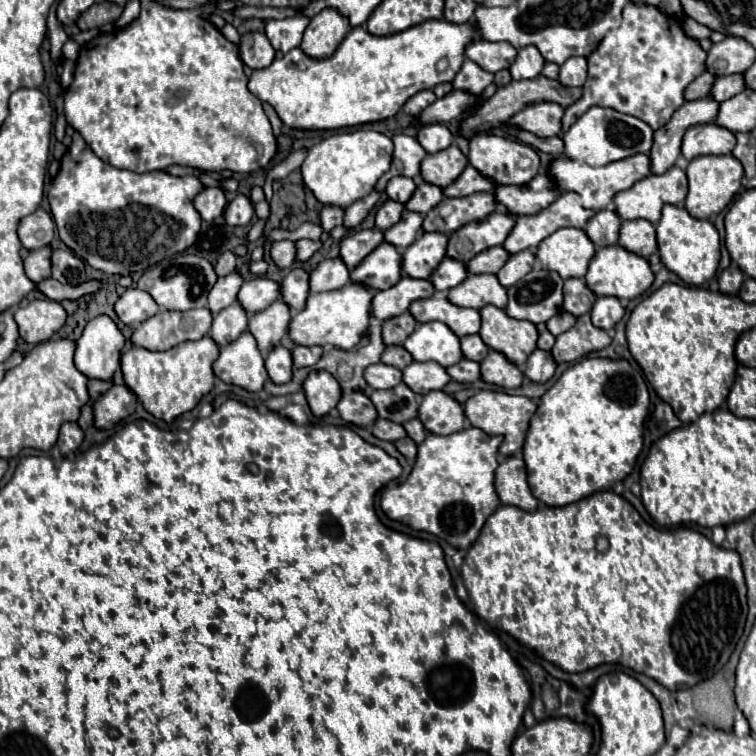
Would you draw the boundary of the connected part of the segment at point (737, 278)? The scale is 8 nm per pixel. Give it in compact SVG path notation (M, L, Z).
M731 263L719 275L719 291L725 295L737 295L741 289L741 283L743 283L743 273L735 263Z

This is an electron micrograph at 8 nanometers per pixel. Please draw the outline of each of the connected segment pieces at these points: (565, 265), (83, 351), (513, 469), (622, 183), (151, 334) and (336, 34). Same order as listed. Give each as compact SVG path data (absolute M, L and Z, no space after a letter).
M565 227L545 237L535 257L541 267L547 271L557 271L561 279L585 277L591 257L595 255L595 247L583 229Z
M97 315L85 325L75 349L75 367L89 379L111 379L119 369L127 339L109 315Z
M507 457L495 471L495 491L501 505L521 507L525 511L537 509L537 499L527 485L527 471L521 457Z
M631 155L627 159L619 159L619 161L613 161L609 165L603 165L603 167L593 167L593 165L587 165L587 163L581 163L581 161L561 157L561 159L555 159L551 163L549 173L555 177L561 191L579 193L583 197L583 205L587 209L601 211L611 203L611 199L617 191L629 189L635 181L647 177L651 171L649 171L649 155Z
M209 309L189 311L159 311L151 319L143 321L135 333L133 343L149 351L165 351L183 341L197 341L209 333L213 315Z
M327 7L309 21L303 33L301 51L313 59L331 57L349 31L349 19L339 11L333 11L333 7Z

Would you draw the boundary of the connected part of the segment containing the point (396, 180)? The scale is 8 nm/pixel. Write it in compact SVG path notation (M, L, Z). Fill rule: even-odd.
M393 177L389 183L387 183L387 189L385 193L389 195L389 199L393 201L399 201L399 203L407 203L415 191L415 181L409 179L409 177Z

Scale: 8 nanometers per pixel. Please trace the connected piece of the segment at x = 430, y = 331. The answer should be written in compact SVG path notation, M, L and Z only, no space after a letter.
M439 321L417 325L413 335L405 339L403 347L415 361L437 361L441 367L451 367L463 357L459 337Z

